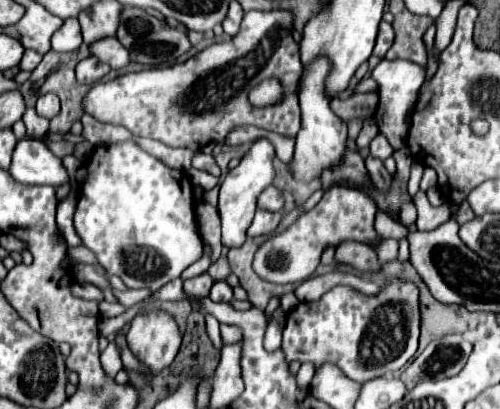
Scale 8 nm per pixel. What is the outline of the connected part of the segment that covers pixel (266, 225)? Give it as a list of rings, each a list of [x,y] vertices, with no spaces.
[[[256,210],[254,222],[248,228],[248,236],[264,236],[270,234],[280,224],[282,214],[280,212],[268,212],[268,210]]]

